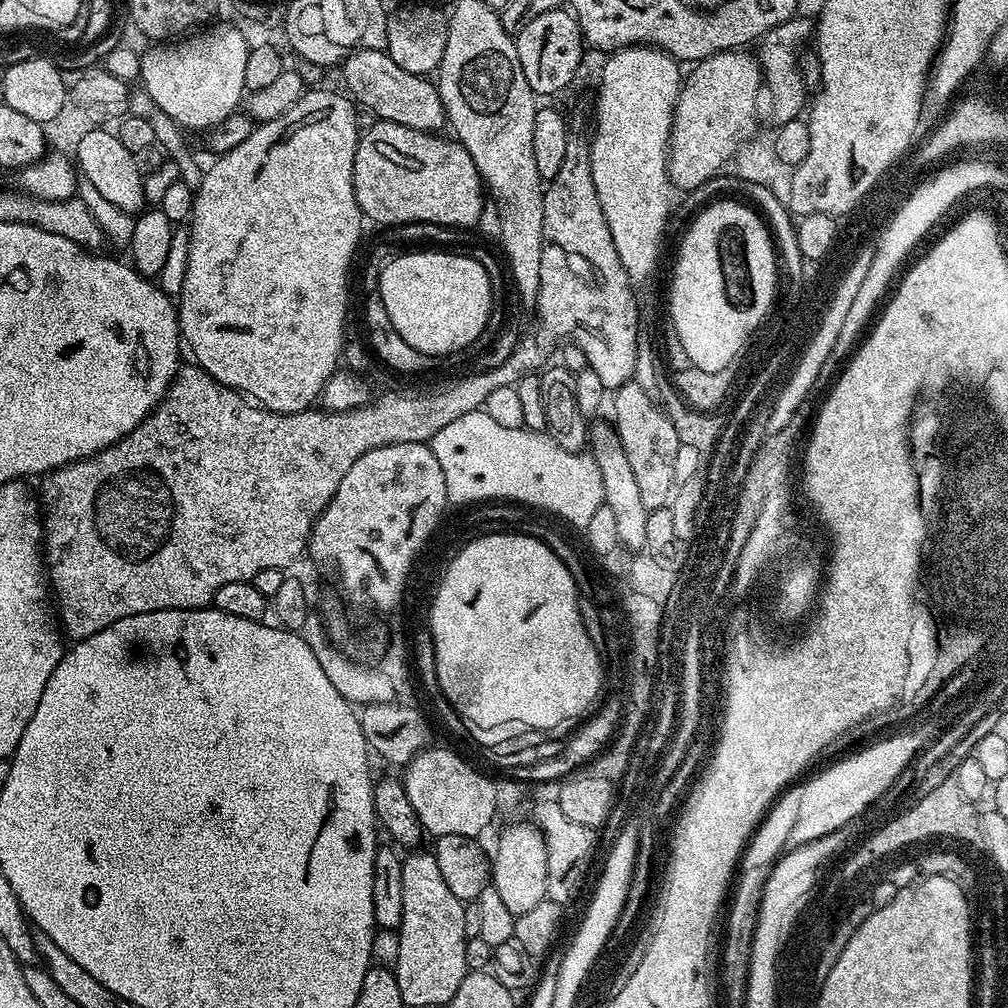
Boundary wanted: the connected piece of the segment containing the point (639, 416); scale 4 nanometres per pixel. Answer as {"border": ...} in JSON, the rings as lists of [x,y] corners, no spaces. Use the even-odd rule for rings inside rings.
{"border":[[[629,382],[622,385],[615,389],[614,396],[616,396],[616,401],[612,404],[613,410],[616,411],[614,427],[620,438],[622,450],[626,450],[630,470],[634,470],[642,502],[650,513],[665,507],[671,501],[677,485],[674,462],[678,462],[678,450],[681,445],[678,430],[674,430],[672,416],[651,399],[638,383]]]}

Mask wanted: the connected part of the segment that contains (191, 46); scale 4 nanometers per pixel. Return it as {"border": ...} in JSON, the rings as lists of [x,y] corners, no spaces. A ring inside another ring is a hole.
{"border":[[[226,24],[209,25],[200,31],[177,39],[172,43],[162,42],[151,45],[140,57],[140,84],[147,90],[151,100],[165,110],[166,114],[184,130],[190,128],[217,127],[226,117],[237,111],[245,93],[246,54],[250,44],[234,26]]]}

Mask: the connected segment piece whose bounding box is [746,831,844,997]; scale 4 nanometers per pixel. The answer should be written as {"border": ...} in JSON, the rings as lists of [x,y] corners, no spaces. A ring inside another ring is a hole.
{"border":[[[834,831],[820,839],[795,845],[793,849],[781,855],[769,869],[764,881],[763,896],[760,899],[759,918],[751,942],[751,960],[748,966],[746,987],[746,993],[749,996],[774,997],[774,986],[772,986],[774,956],[776,956],[778,948],[782,946],[782,942],[790,930],[790,924],[806,898],[806,892],[814,878],[814,872],[819,869],[824,854],[830,854],[830,850],[832,850],[832,838],[844,838],[844,834]]]}

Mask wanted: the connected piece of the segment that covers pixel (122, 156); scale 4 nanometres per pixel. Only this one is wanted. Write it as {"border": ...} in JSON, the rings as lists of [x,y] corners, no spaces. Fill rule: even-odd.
{"border":[[[92,126],[79,133],[80,141],[76,144],[76,156],[74,164],[79,175],[88,180],[110,202],[118,206],[118,209],[131,214],[139,214],[145,211],[142,169],[136,165],[137,157],[120,141],[115,131],[104,126]]]}

